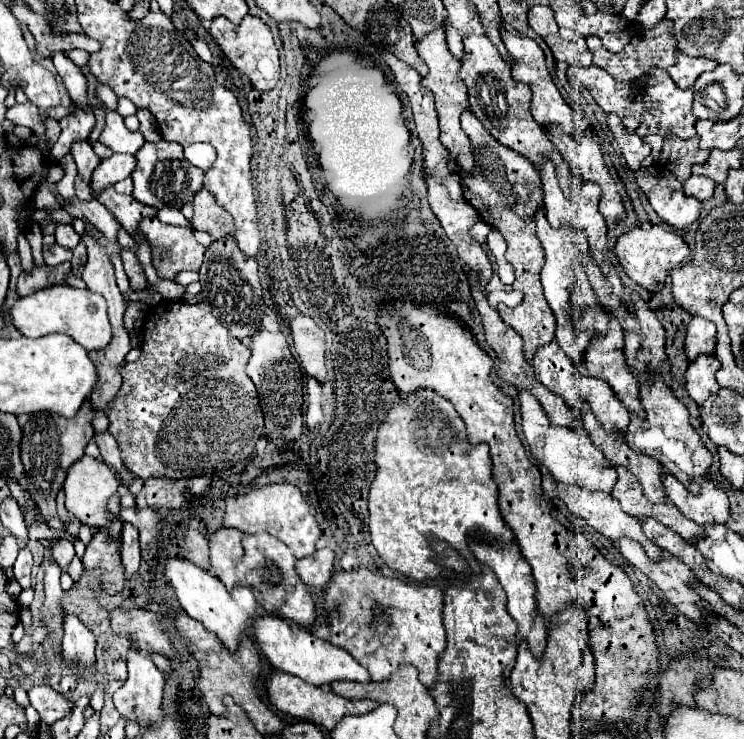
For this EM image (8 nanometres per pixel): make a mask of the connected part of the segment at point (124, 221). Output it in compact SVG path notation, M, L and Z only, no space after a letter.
M107 188L99 196L95 196L107 210L117 218L117 222L129 232L129 234L139 234L139 220L145 216L155 216L155 208L139 204L133 196L117 194L113 188Z

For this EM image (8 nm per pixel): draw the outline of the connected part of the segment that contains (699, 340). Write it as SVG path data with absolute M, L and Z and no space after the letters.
M693 318L685 338L685 352L689 360L695 360L699 354L715 354L715 344L715 324L705 318Z

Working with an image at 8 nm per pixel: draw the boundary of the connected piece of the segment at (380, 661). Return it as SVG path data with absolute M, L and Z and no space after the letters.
M355 568L349 572L333 572L323 598L329 610L329 642L347 648L347 652L369 672L371 680L387 680L401 664L413 664L425 686L435 684L437 658L447 646L441 622L443 592L437 586L407 584L367 568Z

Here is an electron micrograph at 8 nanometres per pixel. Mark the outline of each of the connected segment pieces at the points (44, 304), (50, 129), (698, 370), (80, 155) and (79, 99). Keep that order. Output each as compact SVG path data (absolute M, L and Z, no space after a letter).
M55 284L43 290L37 290L29 296L19 298L11 310L11 324L27 338L41 338L53 332L69 334L77 344L85 350L99 350L105 348L111 340L111 324L107 318L107 304L103 296L89 292L87 288L79 290L67 284Z
M45 118L45 126L47 126L47 144L53 146L57 142L57 138L59 138L59 132L61 132L59 122L51 120L51 118Z
M699 356L687 368L687 392L697 402L703 404L711 394L719 392L715 372L721 368L721 362L715 356Z
M79 140L71 146L71 154L75 158L75 164L77 164L77 170L79 170L79 176L89 182L91 180L91 172L99 166L99 156L93 152L93 148L89 146L89 142L85 140Z
M55 52L51 56L51 60L55 64L55 70L63 78L63 84L65 84L71 100L77 102L79 106L87 106L87 80L85 80L81 68L75 66L63 52Z

